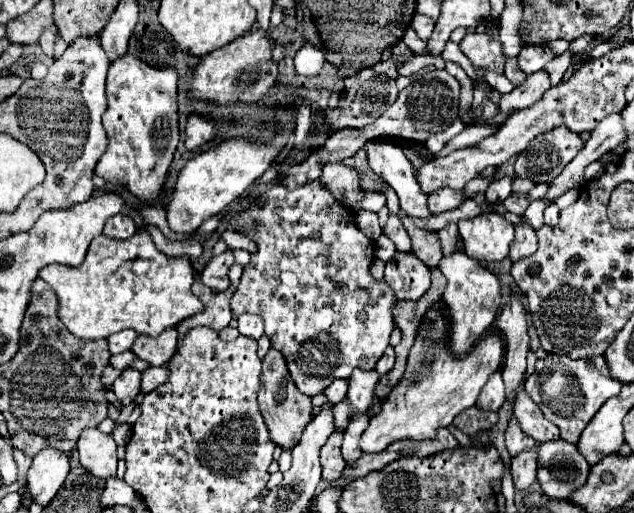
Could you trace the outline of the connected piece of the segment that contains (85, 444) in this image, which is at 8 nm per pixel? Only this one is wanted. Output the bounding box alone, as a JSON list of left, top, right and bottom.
[77,429,117,479]

